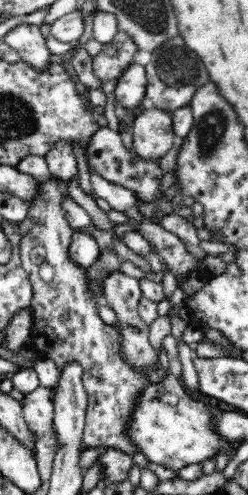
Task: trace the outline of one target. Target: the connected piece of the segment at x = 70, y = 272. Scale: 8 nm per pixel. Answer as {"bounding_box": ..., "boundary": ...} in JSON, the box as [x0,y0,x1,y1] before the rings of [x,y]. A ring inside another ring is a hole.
{"bounding_box":[19,175,151,469],"boundary":[[[53,175],[49,181],[40,183],[41,195],[29,203],[28,217],[19,224],[20,259],[34,294],[29,307],[32,326],[27,343],[38,357],[55,362],[59,372],[72,362],[83,368],[82,384],[88,395],[82,437],[84,449],[100,445],[115,448],[130,455],[140,469],[147,469],[151,463],[131,442],[127,429],[143,389],[147,389],[151,383],[145,372],[137,372],[124,361],[120,351],[119,328],[101,320],[97,312],[98,301],[88,287],[88,269],[71,260],[73,230],[62,207],[62,199],[67,195],[67,183]]]}

